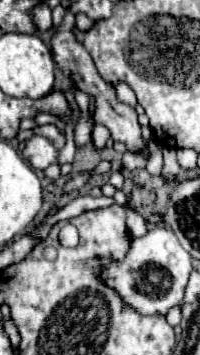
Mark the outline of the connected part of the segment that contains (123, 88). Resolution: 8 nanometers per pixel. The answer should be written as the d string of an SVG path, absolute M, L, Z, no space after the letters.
M117 82L115 84L115 90L117 90L117 98L129 106L135 106L137 104L137 98L133 96L133 90L125 84L125 82Z

